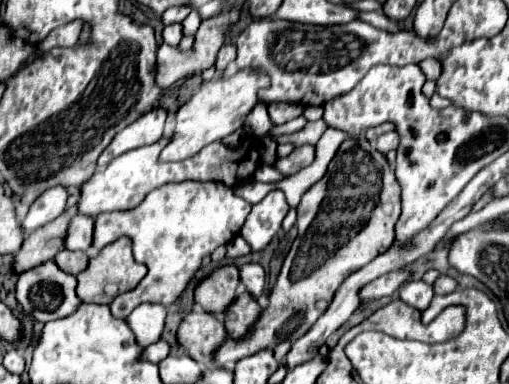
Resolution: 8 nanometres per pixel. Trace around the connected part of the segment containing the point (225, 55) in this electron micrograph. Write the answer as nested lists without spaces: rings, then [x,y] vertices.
[[[225,44],[221,50],[219,50],[219,54],[217,54],[217,62],[215,62],[215,68],[217,68],[217,72],[223,72],[233,60],[235,60],[235,46],[233,44]]]

